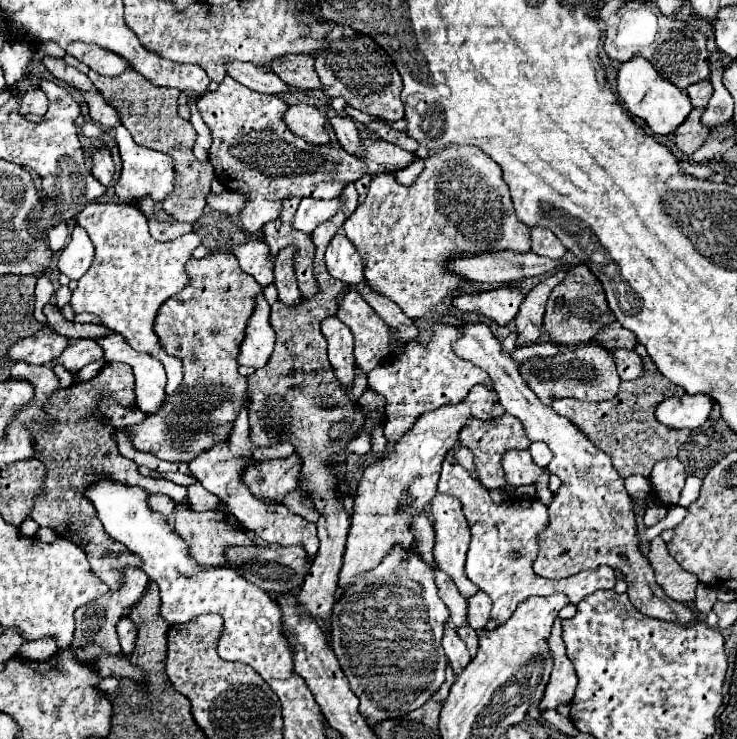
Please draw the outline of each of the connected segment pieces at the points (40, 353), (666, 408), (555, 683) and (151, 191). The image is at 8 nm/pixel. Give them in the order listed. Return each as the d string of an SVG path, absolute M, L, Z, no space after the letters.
M47 325L37 331L33 337L27 337L19 343L15 343L7 357L9 361L25 361L31 365L49 365L53 361L53 357L61 355L61 349L65 349L69 341L57 333L53 333L51 329L47 329Z
M705 395L669 397L657 405L655 417L659 423L673 429L697 429L701 427L713 409L713 401Z
M557 617L554 621L551 637L549 637L549 649L553 653L553 673L551 681L545 689L545 697L539 703L539 709L557 709L561 703L571 703L575 687L577 687L577 675L573 669L573 663L565 655L565 645L562 639L562 620Z
M119 125L115 131L117 131L115 141L117 141L119 153L121 153L121 161L123 161L121 177L115 183L115 195L117 197L135 197L135 199L145 199L145 197L165 199L173 191L173 181L175 181L173 159L165 153L159 153L159 151L153 151L147 147L139 147L123 125Z

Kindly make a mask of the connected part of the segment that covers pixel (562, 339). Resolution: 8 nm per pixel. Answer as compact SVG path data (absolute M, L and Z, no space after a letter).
M583 263L571 267L565 279L551 291L551 297L547 301L545 331L549 333L549 337L561 345L577 345L581 341L585 343L611 321L615 321L615 317L607 307L603 287L599 285L597 277Z

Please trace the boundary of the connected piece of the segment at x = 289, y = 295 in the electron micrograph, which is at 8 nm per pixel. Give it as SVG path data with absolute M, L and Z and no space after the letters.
M289 245L277 253L275 259L275 285L279 291L279 301L283 303L297 303L301 301L301 293L297 289L297 279L295 279L295 269L293 269L293 257L297 253L297 247Z

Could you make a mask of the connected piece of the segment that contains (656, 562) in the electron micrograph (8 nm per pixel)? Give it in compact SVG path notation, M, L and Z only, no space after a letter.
M655 537L649 547L649 563L655 571L657 585L673 599L681 603L689 603L695 599L697 577L681 569L681 565L669 555L667 545L661 537Z

